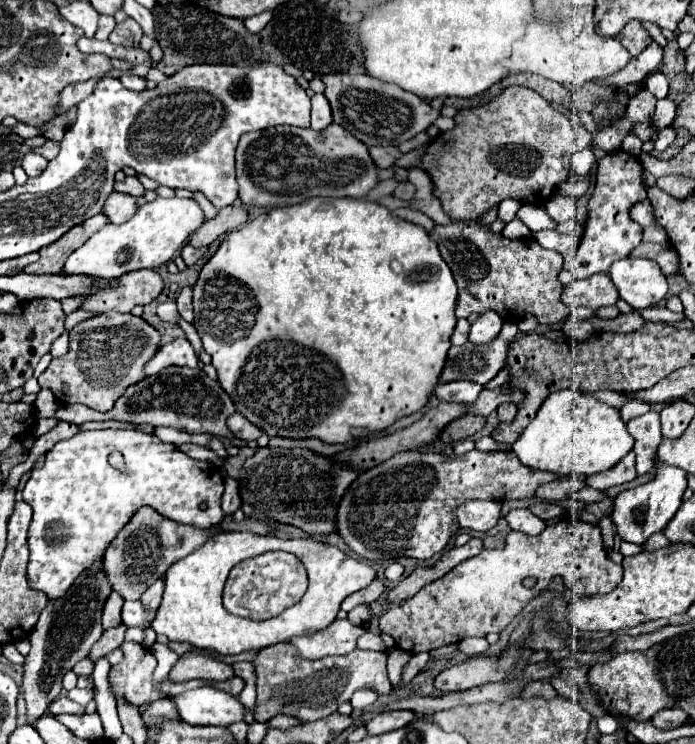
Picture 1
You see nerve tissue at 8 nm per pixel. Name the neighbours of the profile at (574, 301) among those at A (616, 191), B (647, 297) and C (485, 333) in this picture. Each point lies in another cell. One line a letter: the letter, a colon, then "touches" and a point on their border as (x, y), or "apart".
A: touches (592, 275)
B: touches (614, 284)
C: apart

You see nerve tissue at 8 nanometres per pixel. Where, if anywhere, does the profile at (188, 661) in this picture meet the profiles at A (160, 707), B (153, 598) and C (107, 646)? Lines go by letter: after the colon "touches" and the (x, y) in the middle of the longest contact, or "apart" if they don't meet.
A: apart
B: apart
C: apart

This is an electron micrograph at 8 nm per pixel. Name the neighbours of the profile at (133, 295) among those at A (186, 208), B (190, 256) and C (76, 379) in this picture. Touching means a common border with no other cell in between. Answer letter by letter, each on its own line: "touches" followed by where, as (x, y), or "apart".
A: touches (136, 269)
B: apart
C: touches (114, 311)

